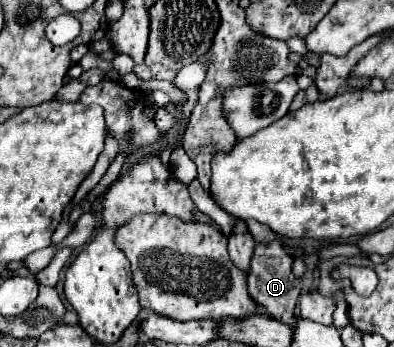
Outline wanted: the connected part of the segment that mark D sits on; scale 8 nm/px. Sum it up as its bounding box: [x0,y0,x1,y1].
[247,239,303,327]

